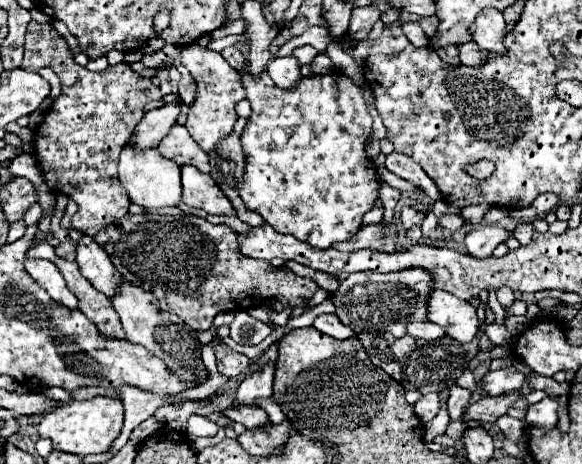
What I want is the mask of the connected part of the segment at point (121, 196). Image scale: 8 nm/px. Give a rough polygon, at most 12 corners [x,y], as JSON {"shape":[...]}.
{"shape":[[29,21],[21,67],[63,91],[35,131],[53,193],[97,235],[128,213],[119,156],[159,87],[125,63],[79,67]]}

